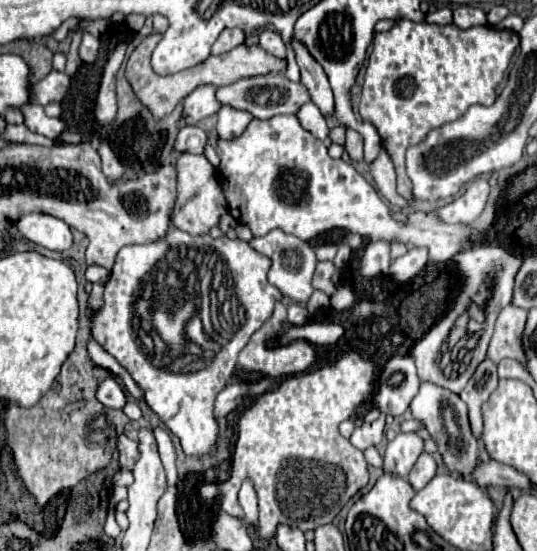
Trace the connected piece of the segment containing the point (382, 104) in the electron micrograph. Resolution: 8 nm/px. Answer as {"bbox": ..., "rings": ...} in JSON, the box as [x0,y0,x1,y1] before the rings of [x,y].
{"bbox":[360,20,520,198],"rings":[[[398,20],[388,32],[380,32],[374,36],[372,54],[368,58],[366,78],[362,86],[362,100],[360,100],[360,116],[374,124],[382,138],[382,146],[390,154],[396,176],[398,176],[398,194],[402,198],[412,198],[412,182],[404,172],[404,156],[412,144],[420,144],[424,136],[432,128],[440,128],[440,124],[458,120],[464,112],[474,104],[490,106],[496,100],[496,84],[504,78],[508,62],[516,46],[520,44],[518,34],[510,30],[494,30],[490,26],[474,26],[468,30],[460,30],[454,24],[438,26],[426,22],[412,22],[412,20]]]}

